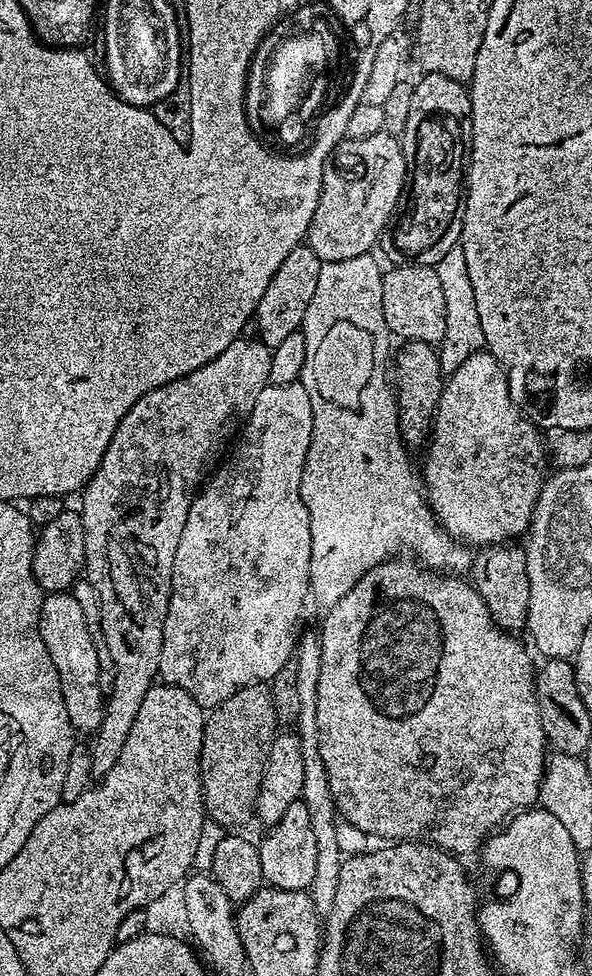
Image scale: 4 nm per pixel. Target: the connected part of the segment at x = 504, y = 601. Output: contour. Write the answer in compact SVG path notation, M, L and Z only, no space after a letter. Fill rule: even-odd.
M497 542L481 547L472 557L471 583L486 602L492 620L505 632L519 633L527 625L530 610L530 578L526 574L526 554L523 547Z

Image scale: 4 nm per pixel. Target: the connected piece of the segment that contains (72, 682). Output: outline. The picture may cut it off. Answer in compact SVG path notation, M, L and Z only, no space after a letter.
M71 591L45 595L40 607L40 637L42 642L46 642L46 654L50 654L54 670L58 670L58 682L66 702L67 723L80 732L95 734L98 726L102 726L106 692L100 683L98 650L94 646L90 626L86 626L78 598L74 598Z

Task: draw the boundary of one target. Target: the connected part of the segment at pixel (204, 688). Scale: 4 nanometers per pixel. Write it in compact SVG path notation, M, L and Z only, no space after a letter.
M299 382L294 384L268 383L262 390L262 394L258 394L258 402L254 402L254 410L250 410L248 419L243 425L234 447L227 453L223 463L207 477L203 487L192 497L190 514L186 514L186 526L182 526L182 538L178 538L178 550L174 554L172 593L164 623L159 679L163 683L173 684L186 690L186 694L193 696L200 703L200 707L205 710L217 708L222 702L226 702L226 698L230 698L235 692L246 686L272 681L278 674L278 670L289 667L290 661L293 659L298 639L296 623L299 622L300 615L304 612L304 600L306 604L309 599L308 579L310 578L310 558L312 557L310 514L302 502L300 483L311 441L312 411L310 410L310 394L306 394L306 386Z

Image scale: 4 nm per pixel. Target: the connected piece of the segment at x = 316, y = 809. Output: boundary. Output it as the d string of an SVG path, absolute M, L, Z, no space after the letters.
M298 700L299 718L296 730L300 737L300 749L303 760L303 790L301 800L310 813L311 826L314 829L314 838L317 839L318 855L317 869L314 872L314 882L308 889L309 896L314 902L316 913L326 918L333 909L335 895L338 888L338 874L341 873L341 862L344 859L340 853L340 840L336 832L338 813L333 802L332 791L329 788L329 778L325 772L325 764L320 756L320 738L317 735L317 702L312 700L312 716L304 712L304 700Z

